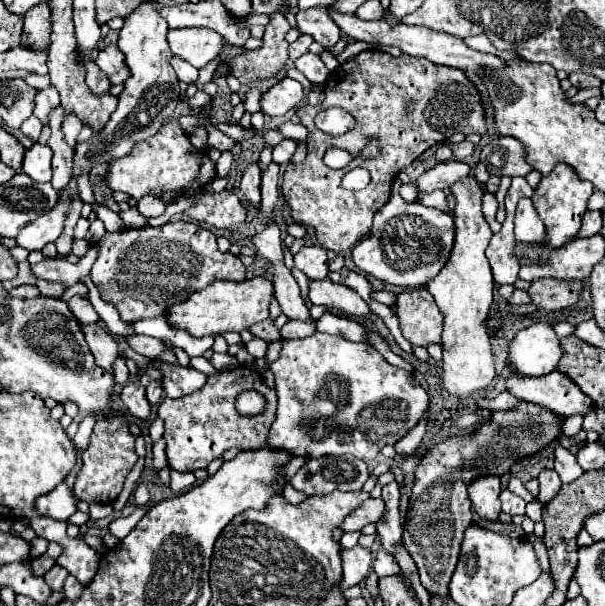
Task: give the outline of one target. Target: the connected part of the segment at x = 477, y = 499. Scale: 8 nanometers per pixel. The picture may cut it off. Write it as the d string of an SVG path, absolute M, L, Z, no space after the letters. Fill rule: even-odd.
M475 477L477 481L471 481L469 485L469 497L473 503L473 511L477 511L483 519L497 521L497 515L501 513L501 481L499 477Z

